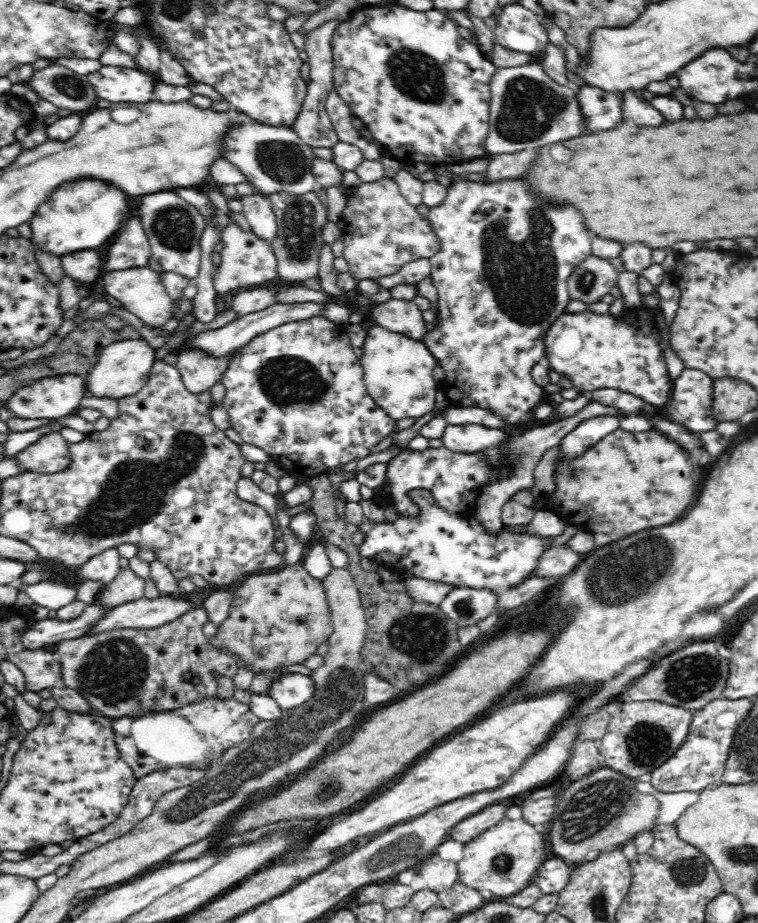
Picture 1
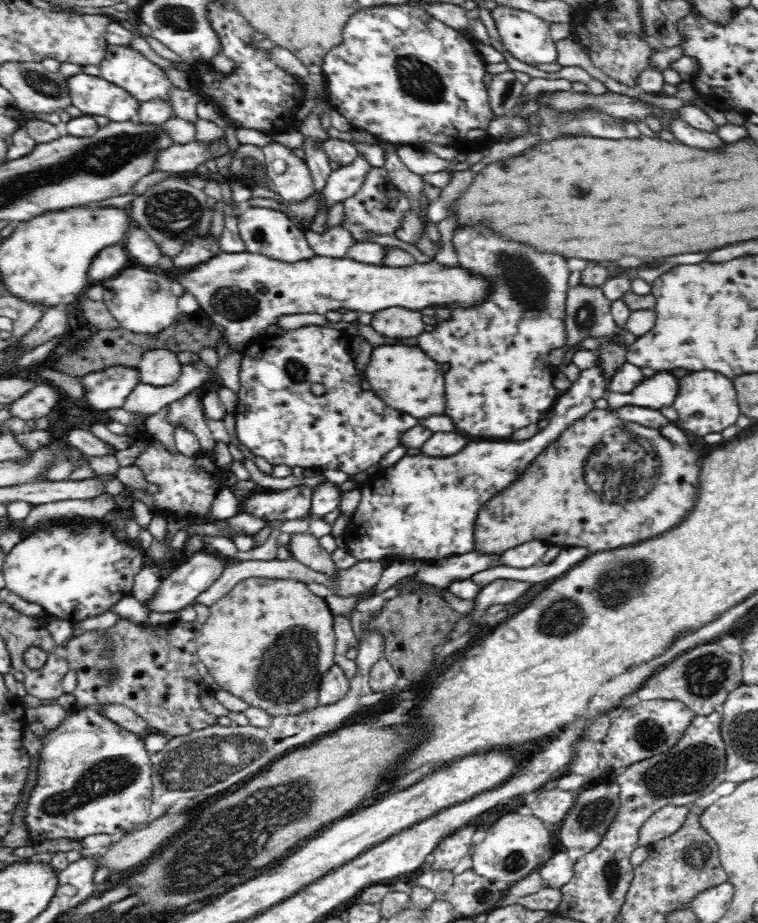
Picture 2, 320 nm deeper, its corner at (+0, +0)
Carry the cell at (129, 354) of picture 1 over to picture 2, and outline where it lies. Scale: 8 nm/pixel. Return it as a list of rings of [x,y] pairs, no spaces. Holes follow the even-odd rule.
[[[168,349],[145,350],[136,366],[138,381],[151,386],[174,384],[180,376],[181,362]]]

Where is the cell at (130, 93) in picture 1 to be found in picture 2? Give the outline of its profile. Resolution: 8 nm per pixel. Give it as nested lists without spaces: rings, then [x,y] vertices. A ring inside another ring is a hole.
[[[86,73],[67,79],[72,104],[83,114],[106,116],[113,121],[136,119],[141,105],[140,99],[124,87],[102,76]]]

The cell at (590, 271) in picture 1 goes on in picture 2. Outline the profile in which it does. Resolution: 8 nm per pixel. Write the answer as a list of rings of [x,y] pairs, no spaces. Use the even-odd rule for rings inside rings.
[[[572,286],[567,292],[565,304],[564,321],[568,333],[565,350],[570,350],[587,337],[598,338],[617,330],[611,314],[612,302],[600,286]]]

